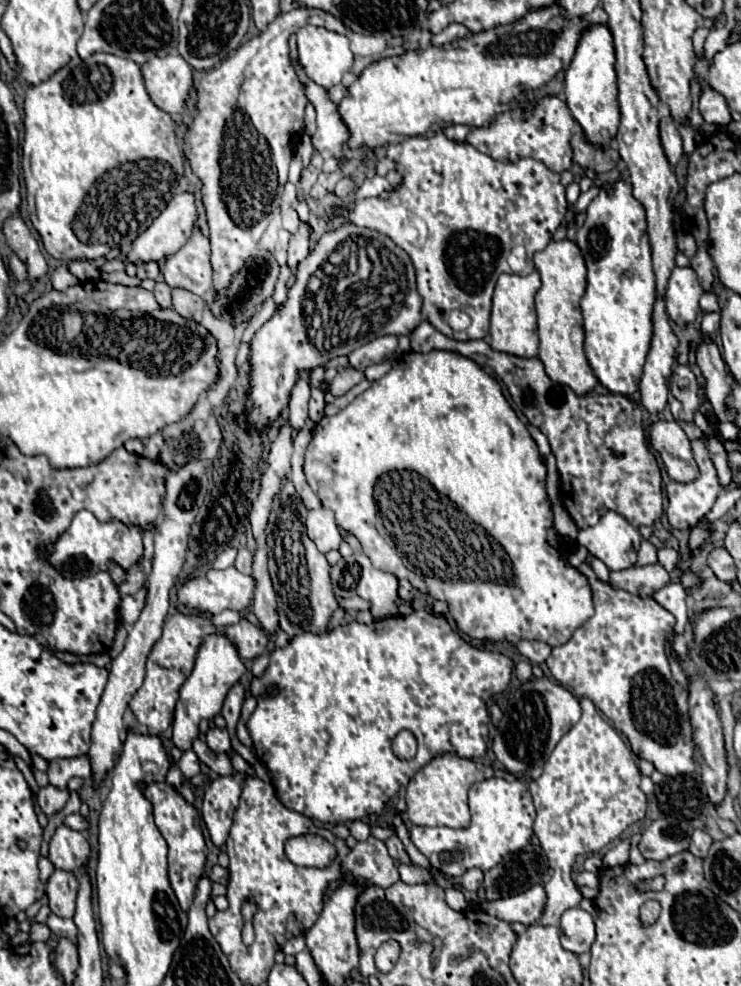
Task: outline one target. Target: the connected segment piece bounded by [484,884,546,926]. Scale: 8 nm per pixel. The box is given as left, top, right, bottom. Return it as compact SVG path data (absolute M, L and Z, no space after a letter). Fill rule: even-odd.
M536 884L522 894L502 898L496 902L486 902L484 910L500 920L522 922L524 926L532 926L542 916L544 906L546 906L546 892L540 884Z

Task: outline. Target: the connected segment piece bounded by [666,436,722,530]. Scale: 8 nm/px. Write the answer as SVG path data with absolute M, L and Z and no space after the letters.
M696 438L696 440L690 440L690 446L692 446L692 454L694 454L694 460L698 464L698 478L694 482L674 482L670 480L666 484L666 496L668 496L668 508L666 508L666 516L668 516L668 522L674 530L686 530L686 528L692 528L696 526L714 506L722 486L718 482L718 476L716 476L716 470L714 470L714 464L710 460L710 454L708 454L708 448L706 448L706 438Z

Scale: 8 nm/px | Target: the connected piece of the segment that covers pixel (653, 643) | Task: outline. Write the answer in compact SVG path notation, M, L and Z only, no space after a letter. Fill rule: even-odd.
M582 562L578 568L590 580L596 612L574 632L570 642L552 648L552 654L546 660L550 674L556 678L556 682L570 688L578 698L590 698L594 706L602 710L608 720L614 722L616 730L620 730L628 738L634 754L642 760L652 762L658 772L666 776L694 772L696 760L692 726L688 720L688 680L672 652L670 642L666 640L666 636L670 638L672 624L676 622L674 616L654 598L638 598L624 590L612 588L608 582L600 582L586 562Z

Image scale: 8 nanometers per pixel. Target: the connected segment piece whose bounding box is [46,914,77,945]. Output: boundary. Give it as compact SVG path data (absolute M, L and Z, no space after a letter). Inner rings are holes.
M51 914L46 924L50 928L51 932L57 934L59 937L66 937L77 945L77 928L73 919L56 918L56 915Z

